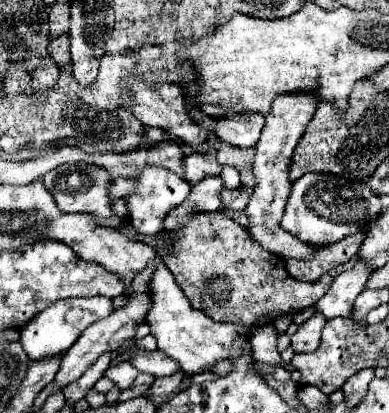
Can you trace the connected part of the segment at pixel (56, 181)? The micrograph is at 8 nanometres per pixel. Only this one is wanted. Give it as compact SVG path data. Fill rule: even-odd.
M71 163L59 165L51 169L47 177L43 177L45 187L53 193L61 211L67 213L93 213L97 217L111 217L113 199L107 195L107 171L99 169L99 165L87 163ZM71 173L85 173L77 191L71 191L67 181Z

